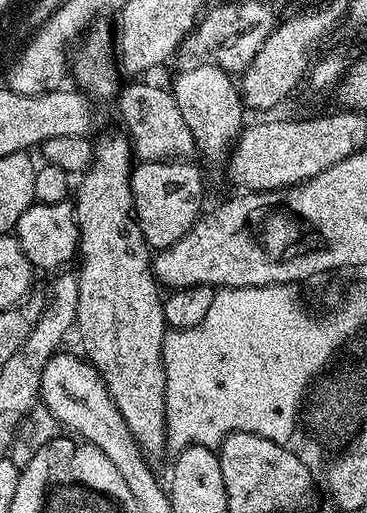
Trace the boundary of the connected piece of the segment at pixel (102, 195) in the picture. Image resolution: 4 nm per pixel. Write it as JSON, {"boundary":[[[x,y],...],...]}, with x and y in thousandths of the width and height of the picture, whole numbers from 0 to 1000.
{"boundary":[[[283,263],[256,279],[256,312],[251,324],[234,333],[215,351],[213,363],[202,372],[202,402],[207,407],[207,429],[218,448],[218,485],[213,491],[213,602],[204,643],[218,645],[218,669],[229,674],[226,690],[243,708],[259,715],[262,725],[278,735],[311,789],[322,789],[322,805],[332,805],[332,821],[354,828],[354,844],[365,844],[365,860],[390,875],[395,889],[417,891],[436,877],[458,871],[458,828],[452,817],[452,727],[447,725],[447,698],[441,696],[441,673],[452,651],[452,632],[447,626],[447,583],[439,554],[414,532],[417,491],[409,487],[403,472],[387,462],[387,446],[371,429],[371,413],[360,407],[360,329],[365,324],[365,296],[360,281],[346,269],[322,263]]]}

